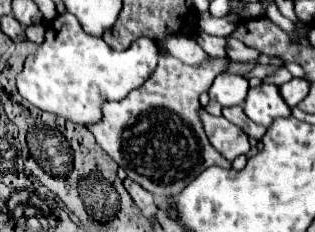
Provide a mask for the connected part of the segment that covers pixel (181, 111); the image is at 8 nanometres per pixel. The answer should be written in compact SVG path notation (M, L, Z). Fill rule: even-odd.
M159 52L155 72L139 88L129 92L127 98L105 102L101 106L101 120L87 124L87 128L97 144L127 172L127 176L149 190L157 200L177 196L187 182L199 176L205 168L231 168L231 162L225 162L225 158L211 146L195 112L189 112L201 108L199 94L207 92L211 82L223 74L229 64L229 58L213 58L205 64L189 66Z

